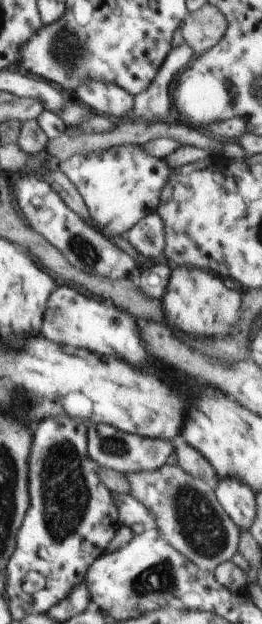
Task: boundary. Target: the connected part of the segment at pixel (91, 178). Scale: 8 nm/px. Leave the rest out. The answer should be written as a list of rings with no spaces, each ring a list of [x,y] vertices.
[[[134,144],[116,146],[101,154],[75,155],[54,166],[75,184],[87,205],[92,224],[109,239],[123,238],[142,218],[156,212],[161,189],[173,170],[164,159],[148,155]]]

